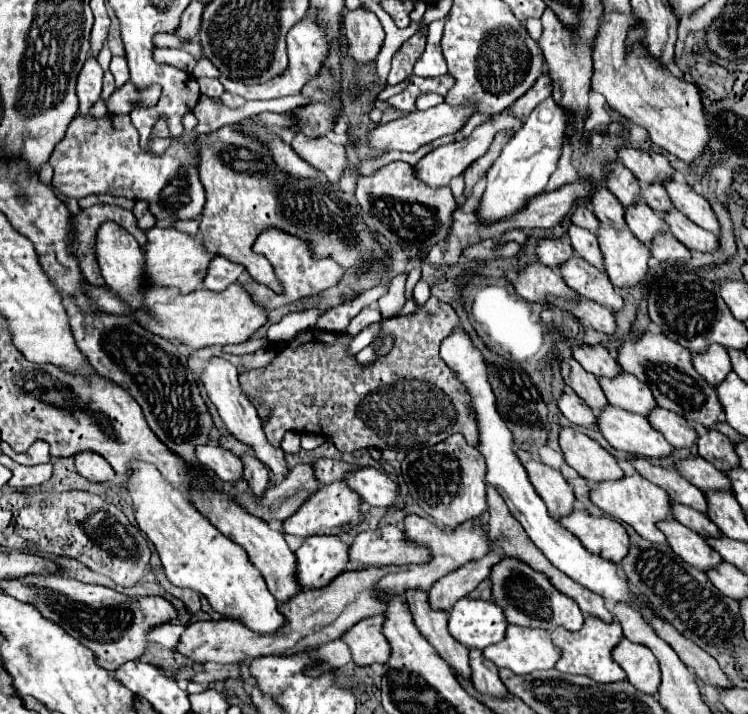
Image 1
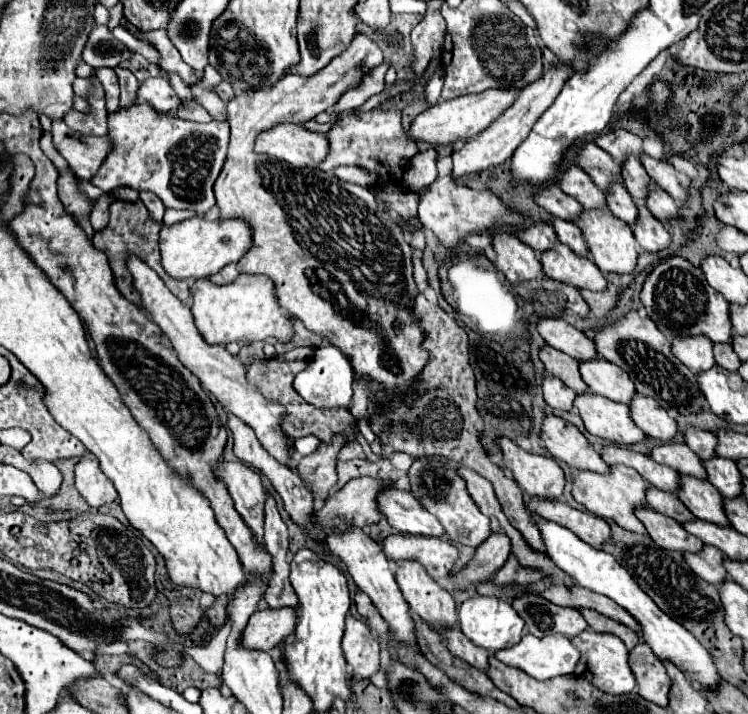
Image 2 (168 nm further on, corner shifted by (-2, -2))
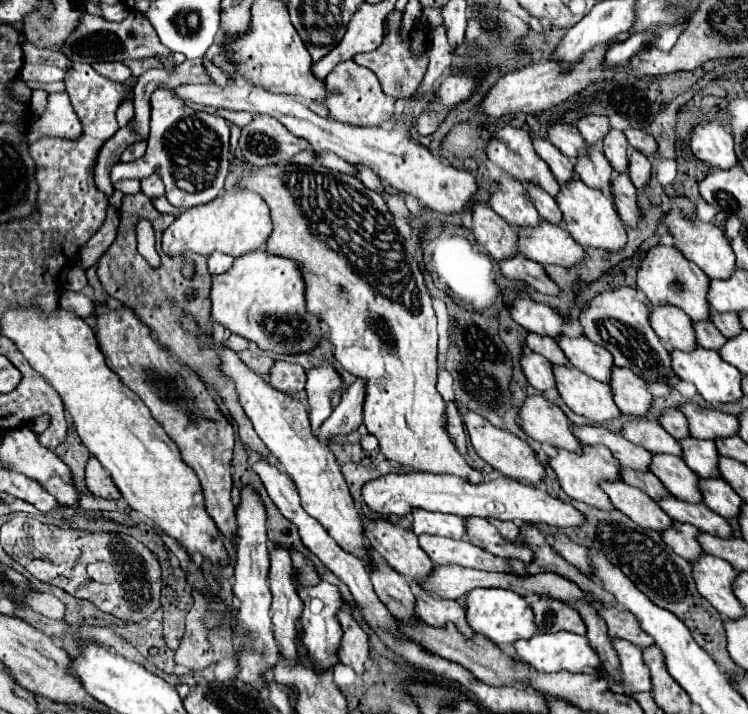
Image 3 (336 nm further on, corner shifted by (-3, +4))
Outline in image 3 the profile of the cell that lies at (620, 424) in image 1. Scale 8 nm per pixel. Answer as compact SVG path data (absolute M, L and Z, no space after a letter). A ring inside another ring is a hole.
M553 365L553 375L561 399L573 413L597 423L605 423L621 415L621 411L613 403L613 395L607 383L601 383L581 373L579 369L565 365Z

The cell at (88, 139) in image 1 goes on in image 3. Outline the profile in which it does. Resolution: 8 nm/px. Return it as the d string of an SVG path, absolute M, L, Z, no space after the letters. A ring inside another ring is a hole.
M159 87L151 97L151 135L147 153L133 163L117 163L111 169L111 181L117 183L121 179L145 179L155 173L165 183L165 197L169 199L169 203L177 209L189 209L213 201L225 187L225 177L229 173L229 123L219 115L209 115L205 111L187 107L181 99L175 99L171 91L173 89Z

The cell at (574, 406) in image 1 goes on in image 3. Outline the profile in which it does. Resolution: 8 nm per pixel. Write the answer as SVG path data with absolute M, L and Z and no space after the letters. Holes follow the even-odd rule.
M525 351L525 353L521 355L519 363L521 363L521 369L523 369L527 381L529 381L537 391L543 393L543 391L555 387L555 377L553 377L551 363L549 363L543 355Z

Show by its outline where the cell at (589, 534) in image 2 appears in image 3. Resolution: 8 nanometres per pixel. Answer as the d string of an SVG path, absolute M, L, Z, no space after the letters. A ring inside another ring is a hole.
M391 473L369 481L363 487L363 499L371 511L381 515L407 515L411 509L425 509L425 511L439 511L459 517L495 517L507 519L513 523L545 523L549 527L579 527L585 523L585 517L569 503L563 503L551 497L547 491L541 491L531 485L523 485L513 479L497 479L497 481L483 481L473 485L465 479L455 475L435 475L435 473Z

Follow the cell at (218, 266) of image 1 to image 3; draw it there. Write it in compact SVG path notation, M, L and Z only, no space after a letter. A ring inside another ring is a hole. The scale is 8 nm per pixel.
M219 251L211 253L207 261L209 261L209 271L211 271L211 275L221 275L221 273L229 271L229 267L233 265L233 257L229 257L229 255L225 255L225 253L219 253Z

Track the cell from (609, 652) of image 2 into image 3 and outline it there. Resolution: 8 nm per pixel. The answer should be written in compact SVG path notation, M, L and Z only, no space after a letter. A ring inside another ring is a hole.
M613 639L613 647L619 653L621 659L621 671L623 671L623 683L611 683L613 691L619 693L633 693L633 691L651 691L651 675L647 665L643 663L643 653L639 647L623 641L623 639Z

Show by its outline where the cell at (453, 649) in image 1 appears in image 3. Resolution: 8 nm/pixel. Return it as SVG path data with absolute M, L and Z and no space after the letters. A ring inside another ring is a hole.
M385 517L363 519L363 531L369 545L401 575L407 579L425 579L431 573L431 559L419 547L417 535L405 527L391 523Z

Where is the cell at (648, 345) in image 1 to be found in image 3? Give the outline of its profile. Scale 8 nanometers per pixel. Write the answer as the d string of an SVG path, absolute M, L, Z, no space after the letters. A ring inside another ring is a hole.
M619 287L615 291L605 291L595 295L587 307L579 313L579 323L585 337L599 343L613 355L613 363L619 367L629 367L645 381L661 381L669 387L679 383L679 377L671 371L669 351L663 347L659 337L649 325L649 305L631 287Z

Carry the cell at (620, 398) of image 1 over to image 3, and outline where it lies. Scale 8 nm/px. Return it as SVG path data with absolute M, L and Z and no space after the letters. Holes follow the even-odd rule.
M561 333L557 339L557 345L567 355L567 359L573 367L577 367L579 371L583 371L603 383L609 383L611 367L613 367L613 359L611 359L609 351L605 351L597 343L591 343L585 335L569 339L567 335Z

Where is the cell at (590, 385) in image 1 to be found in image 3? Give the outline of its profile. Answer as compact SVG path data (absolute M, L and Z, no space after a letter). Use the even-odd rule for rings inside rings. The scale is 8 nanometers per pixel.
M527 333L527 339L525 339L525 345L543 355L547 361L551 361L553 365L565 365L567 363L567 357L563 355L563 351L559 349L557 341L551 339L551 337L541 337L541 335L535 335L535 333Z

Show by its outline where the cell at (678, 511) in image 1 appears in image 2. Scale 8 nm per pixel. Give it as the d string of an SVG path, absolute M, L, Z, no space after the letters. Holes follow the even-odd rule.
M648 485L648 493L646 493L646 501L648 505L658 511L658 513L664 513L672 519L676 519L678 523L686 523L686 521L692 521L696 519L690 509L686 509L686 505L682 505L682 501L672 495L672 493L666 493L666 491L660 491L656 487L650 487Z

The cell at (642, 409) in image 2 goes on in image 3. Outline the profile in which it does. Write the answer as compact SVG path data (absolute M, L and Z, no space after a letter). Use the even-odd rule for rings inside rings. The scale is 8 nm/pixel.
M613 365L609 387L613 393L613 401L621 413L643 417L649 411L653 395L647 391L645 381L639 379L631 369Z

